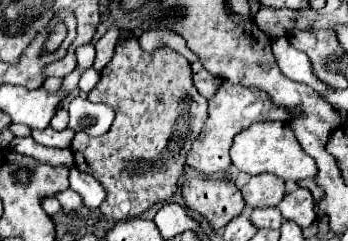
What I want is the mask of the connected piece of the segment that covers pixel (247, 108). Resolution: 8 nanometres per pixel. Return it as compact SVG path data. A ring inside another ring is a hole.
M223 78L219 90L215 96L209 98L209 116L203 124L203 130L199 136L193 140L193 146L187 154L187 164L195 168L201 174L215 174L215 172L225 172L231 166L229 160L229 148L233 144L233 138L249 128L255 122L263 120L281 120L281 122L291 122L293 120L293 110L277 106L263 90L259 88L247 88L243 84L233 84Z

